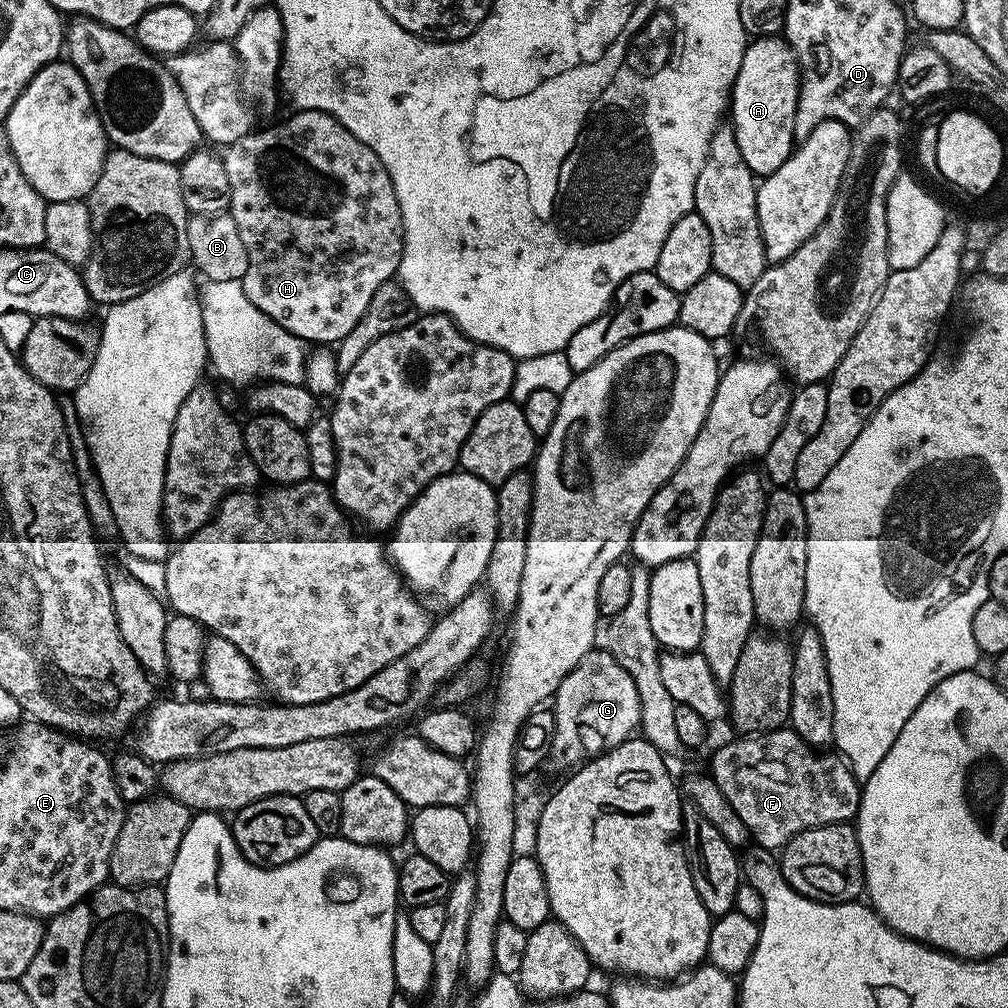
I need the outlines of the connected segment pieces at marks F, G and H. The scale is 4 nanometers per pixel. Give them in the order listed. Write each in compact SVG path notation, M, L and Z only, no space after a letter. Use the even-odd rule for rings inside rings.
M788 726L736 739L713 754L710 774L759 847L780 850L805 828L855 821L862 784L843 756L813 748Z
M593 650L584 655L580 665L570 670L558 686L554 711L556 733L550 756L572 770L583 765L589 754L617 748L639 729L638 686L634 686L634 678L606 650Z
M307 110L293 111L289 120L276 124L273 128L264 128L248 132L238 142L227 145L223 149L222 159L226 168L226 182L230 186L227 211L230 213L234 226L238 226L238 235L242 237L242 246L246 252L246 270L243 278L246 298L262 310L274 322L278 322L290 334L314 346L335 346L340 343L354 326L358 326L358 318L366 314L366 306L370 306L370 298L374 298L374 290L397 275L400 267L400 255L404 249L404 227L402 214L398 206L398 198L394 194L394 186L390 182L390 174L378 162L378 154L366 146L366 142L358 142L354 134L344 129L334 117L325 112Z

